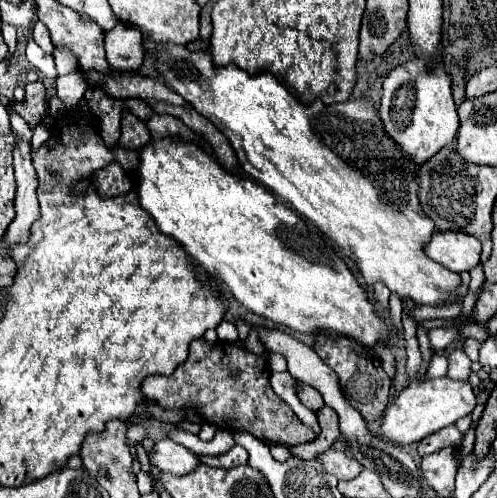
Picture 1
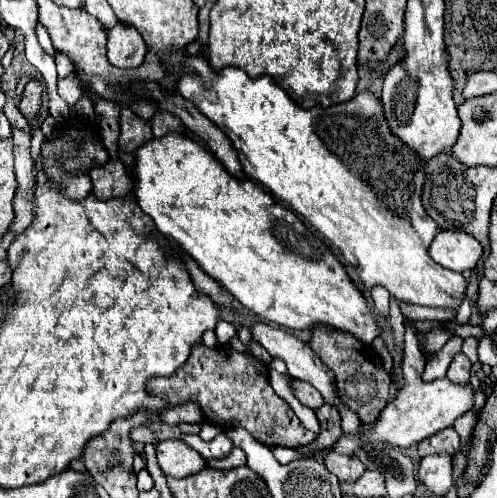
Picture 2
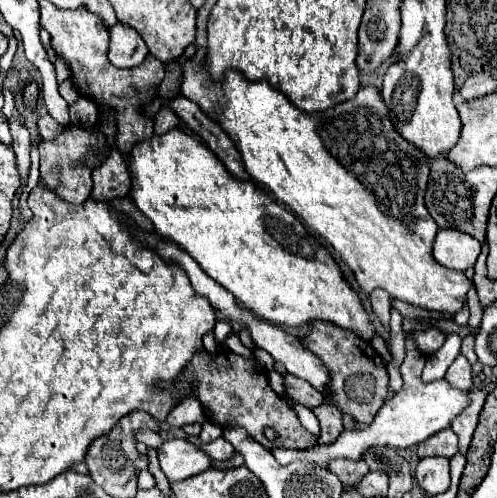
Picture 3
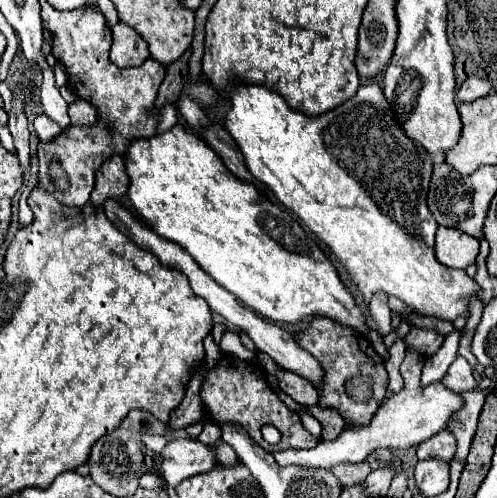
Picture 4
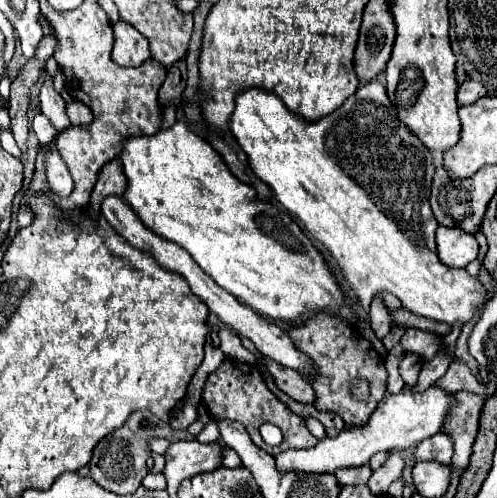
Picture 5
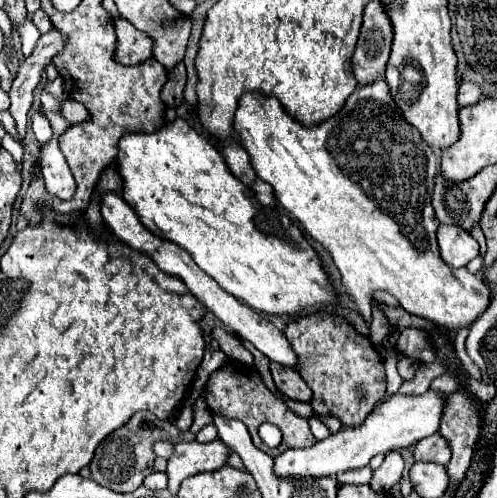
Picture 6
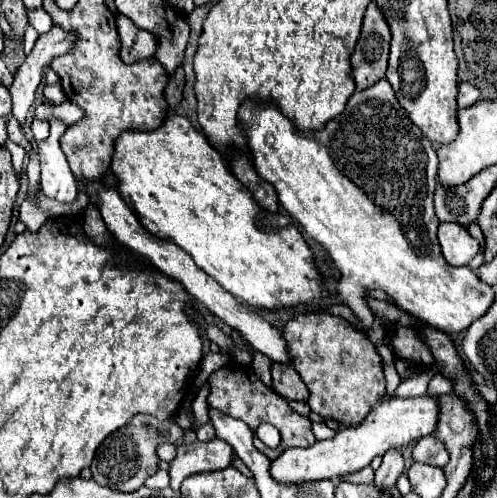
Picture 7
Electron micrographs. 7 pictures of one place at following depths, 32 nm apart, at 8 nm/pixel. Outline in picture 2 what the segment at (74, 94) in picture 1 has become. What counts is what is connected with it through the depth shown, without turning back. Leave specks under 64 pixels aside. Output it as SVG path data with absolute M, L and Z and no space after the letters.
M74 72L68 76L68 78L64 78L64 80L58 80L58 94L72 106L72 104L76 104L76 100L83 96L84 87L80 84L80 80Z

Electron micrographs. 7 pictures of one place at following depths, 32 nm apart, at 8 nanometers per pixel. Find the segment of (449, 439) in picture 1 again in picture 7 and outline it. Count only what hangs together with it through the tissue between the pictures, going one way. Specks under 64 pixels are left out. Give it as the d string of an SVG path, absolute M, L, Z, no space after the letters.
M434 436L420 438L412 448L412 458L414 458L414 462L432 464L432 466L446 466L448 464L448 452L444 446L438 444L438 440Z

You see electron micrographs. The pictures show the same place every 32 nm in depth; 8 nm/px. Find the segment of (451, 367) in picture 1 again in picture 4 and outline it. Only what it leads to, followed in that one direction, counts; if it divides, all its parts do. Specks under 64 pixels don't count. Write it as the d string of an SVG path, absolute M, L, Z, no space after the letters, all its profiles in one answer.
M456 358L452 362L452 368L448 368L448 388L454 392L464 392L464 390L476 390L478 384L472 376L472 368L464 358Z

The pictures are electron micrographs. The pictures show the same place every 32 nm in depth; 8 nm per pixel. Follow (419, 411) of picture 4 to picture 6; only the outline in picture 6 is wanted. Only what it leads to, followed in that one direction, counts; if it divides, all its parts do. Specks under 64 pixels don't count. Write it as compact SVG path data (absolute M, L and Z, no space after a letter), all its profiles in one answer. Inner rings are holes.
M400 358L398 360L398 372L400 372L400 376L404 380L412 380L416 370L418 370L418 366L420 364L416 364L416 360L412 360L412 358ZM424 392L422 396L386 396L360 426L344 426L338 434L316 442L310 448L288 448L274 458L274 474L278 478L336 478L338 472L364 468L376 454L400 450L416 444L418 440L438 432L444 396L438 392Z

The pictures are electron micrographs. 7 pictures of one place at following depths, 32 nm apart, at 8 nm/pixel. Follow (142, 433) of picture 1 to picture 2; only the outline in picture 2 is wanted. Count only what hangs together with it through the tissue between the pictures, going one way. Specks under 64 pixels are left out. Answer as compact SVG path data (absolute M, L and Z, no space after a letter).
M134 428L132 430L132 440L140 442L140 444L158 444L158 438L150 428Z

